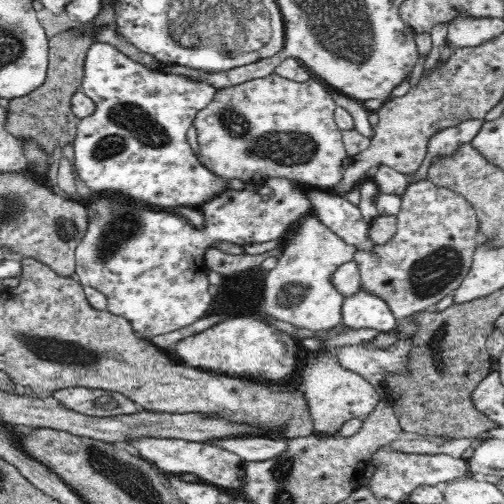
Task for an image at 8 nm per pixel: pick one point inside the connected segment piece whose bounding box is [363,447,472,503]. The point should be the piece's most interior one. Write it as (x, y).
(392, 475)

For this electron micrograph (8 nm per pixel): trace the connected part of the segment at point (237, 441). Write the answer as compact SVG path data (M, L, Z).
M264 436L220 438L212 443L240 455L245 461L263 461L276 458L284 450L288 450L288 442L290 442L290 439L286 437Z

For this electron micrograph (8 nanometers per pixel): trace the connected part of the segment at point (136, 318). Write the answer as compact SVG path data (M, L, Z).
M98 193L84 201L83 205L89 221L85 235L75 248L75 276L84 287L106 295L108 311L128 319L134 332L146 340L190 326L208 314L214 298L210 295L209 268L204 260L205 252L212 244L206 234L174 211L152 208L118 193Z

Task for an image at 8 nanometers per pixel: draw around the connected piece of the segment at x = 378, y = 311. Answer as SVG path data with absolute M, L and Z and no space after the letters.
M359 291L358 295L346 298L341 308L341 326L343 328L376 328L389 332L395 327L397 318L388 305L372 295Z

